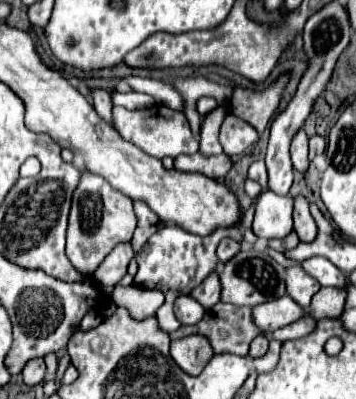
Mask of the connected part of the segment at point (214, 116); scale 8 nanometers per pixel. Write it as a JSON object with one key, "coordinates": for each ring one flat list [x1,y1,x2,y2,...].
{"coordinates":[[217,107,207,113,207,117,201,121,201,131,199,131,199,153,201,155,219,155,223,153,223,147,219,143,219,127,225,119,227,111,225,107]]}

